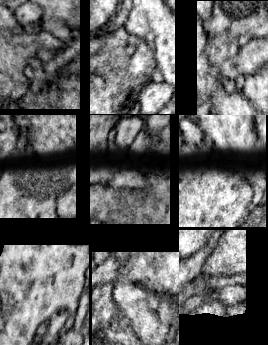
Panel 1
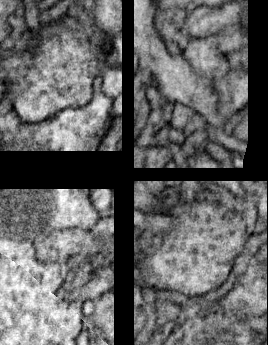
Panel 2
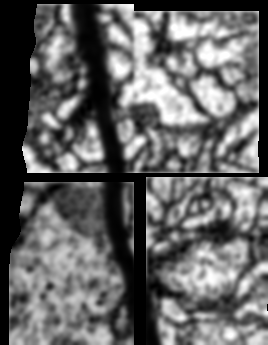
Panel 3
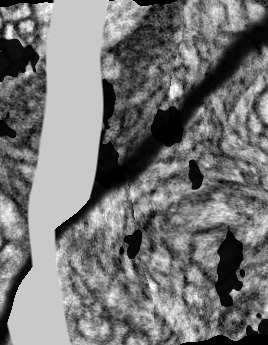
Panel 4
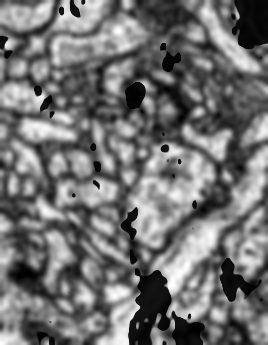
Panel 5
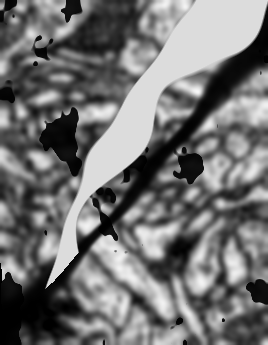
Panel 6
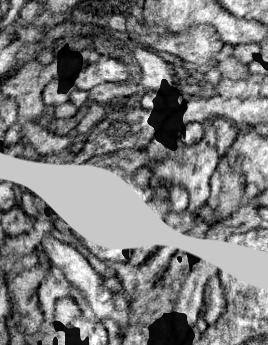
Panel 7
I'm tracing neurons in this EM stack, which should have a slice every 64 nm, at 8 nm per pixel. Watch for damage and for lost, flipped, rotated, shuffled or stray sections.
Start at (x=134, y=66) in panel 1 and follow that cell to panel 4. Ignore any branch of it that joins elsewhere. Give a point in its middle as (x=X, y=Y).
(x=192, y=59)

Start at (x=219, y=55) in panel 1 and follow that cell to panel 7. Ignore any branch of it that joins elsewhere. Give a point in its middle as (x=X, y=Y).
(x=232, y=70)

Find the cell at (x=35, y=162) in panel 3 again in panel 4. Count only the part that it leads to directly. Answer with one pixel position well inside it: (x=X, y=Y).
(x=4, y=212)

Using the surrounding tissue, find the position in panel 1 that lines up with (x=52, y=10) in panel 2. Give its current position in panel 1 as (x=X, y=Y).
(x=72, y=64)

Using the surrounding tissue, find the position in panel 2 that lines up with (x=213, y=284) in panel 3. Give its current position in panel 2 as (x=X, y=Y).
(x=206, y=274)

